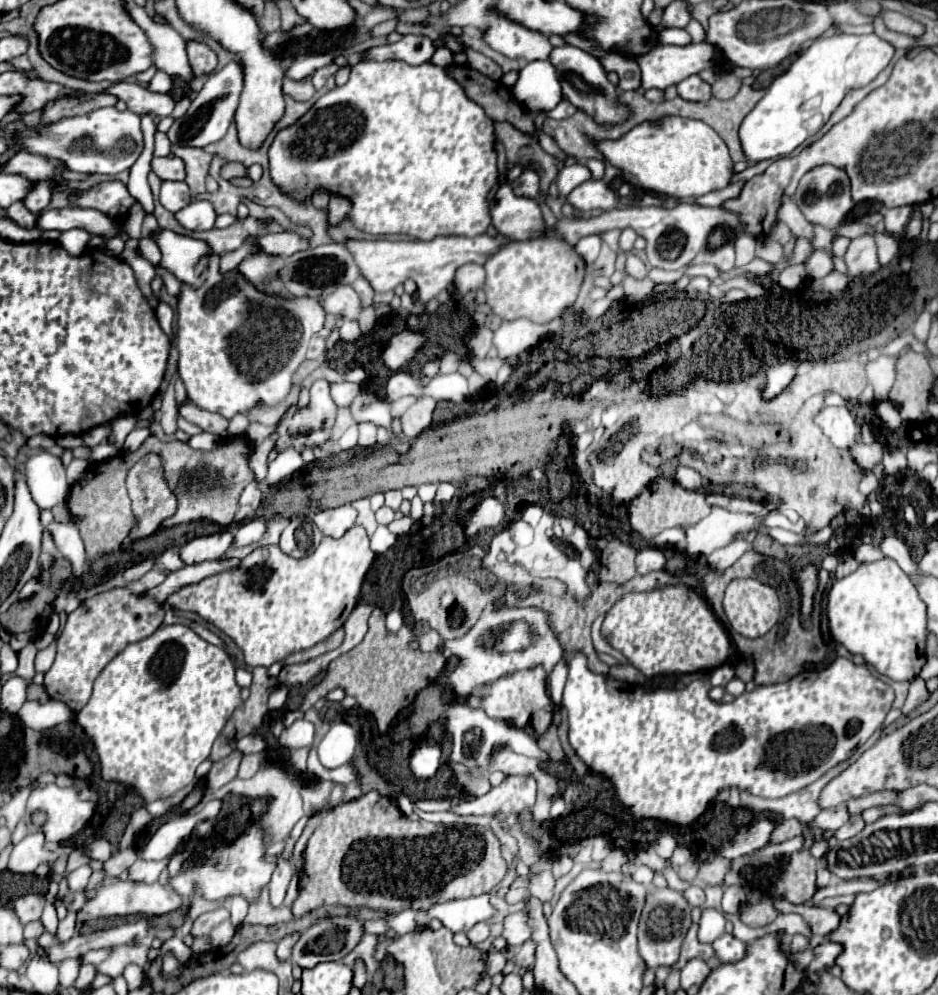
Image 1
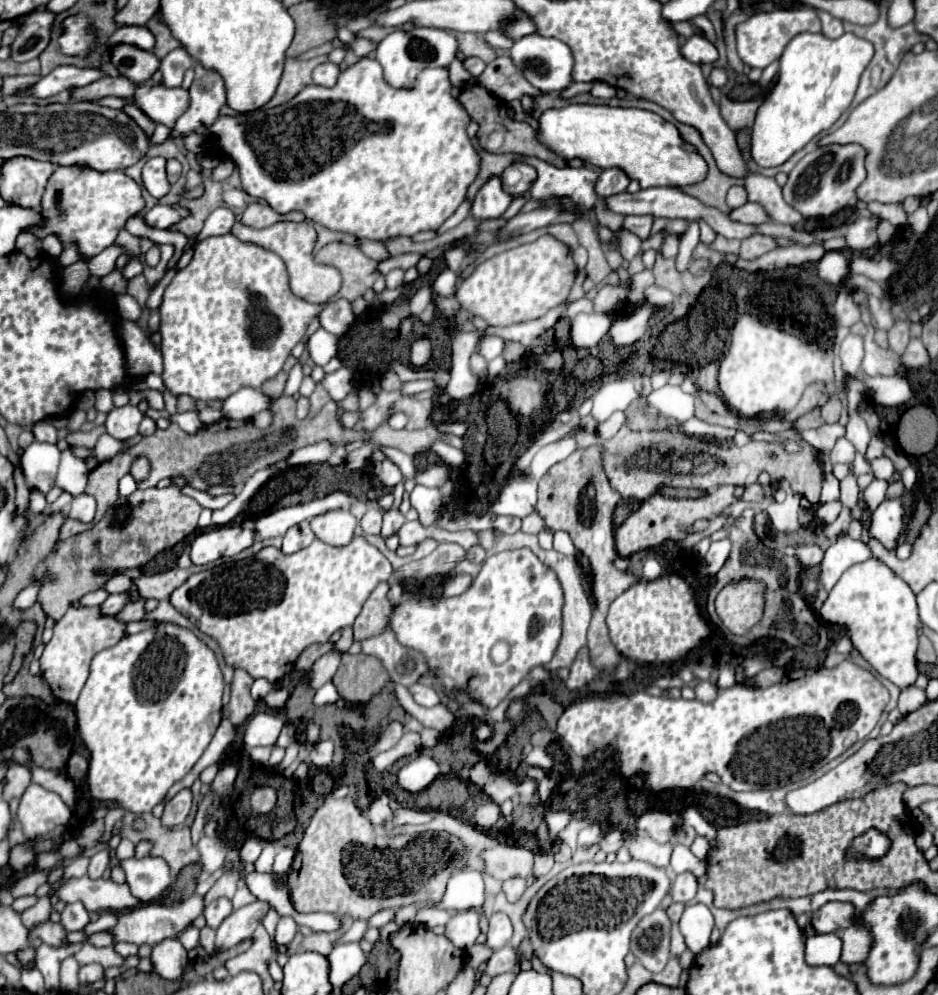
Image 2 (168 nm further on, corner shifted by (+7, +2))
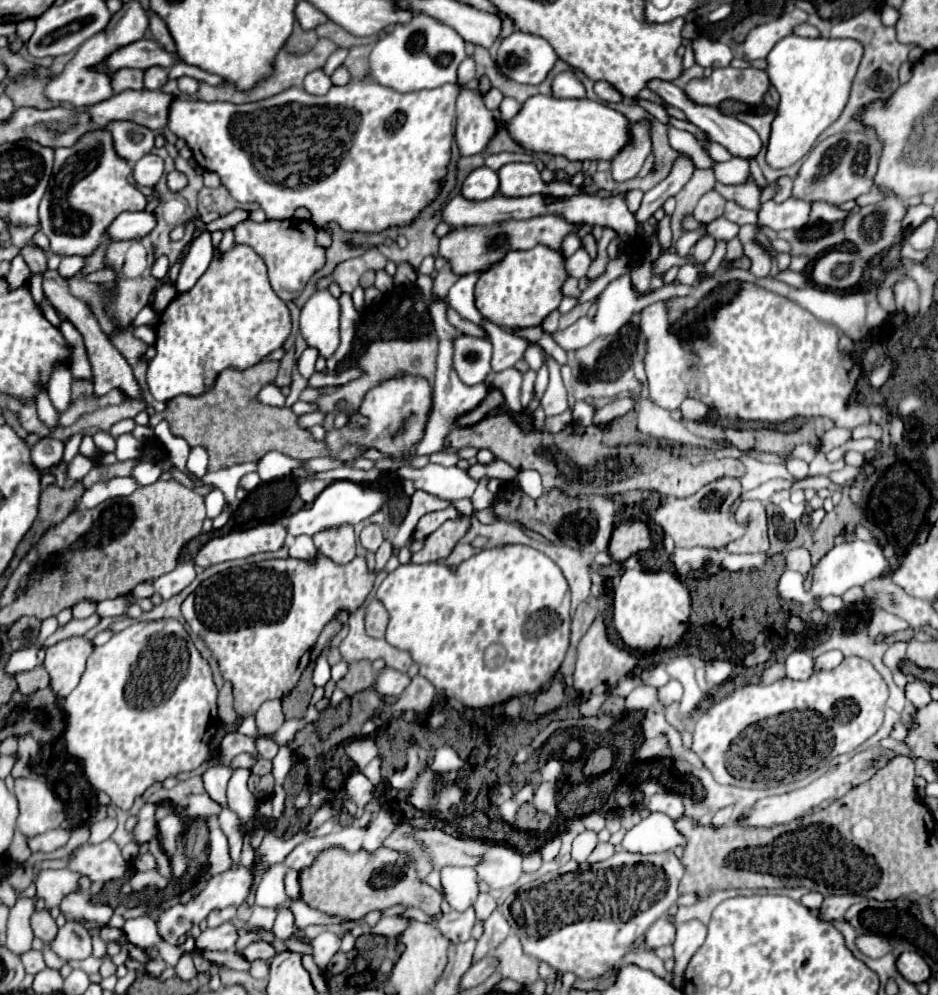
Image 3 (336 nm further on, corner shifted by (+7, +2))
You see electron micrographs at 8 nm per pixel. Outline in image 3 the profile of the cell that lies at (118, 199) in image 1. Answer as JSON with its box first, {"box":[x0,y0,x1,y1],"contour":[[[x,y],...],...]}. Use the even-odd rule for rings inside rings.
{"box":[40,131,146,257],"contour":[[[106,131],[84,135],[72,149],[56,149],[50,185],[40,201],[40,227],[50,239],[52,253],[88,257],[100,247],[110,223],[120,213],[146,207],[146,197],[128,183],[130,171],[130,165],[116,157]]]}

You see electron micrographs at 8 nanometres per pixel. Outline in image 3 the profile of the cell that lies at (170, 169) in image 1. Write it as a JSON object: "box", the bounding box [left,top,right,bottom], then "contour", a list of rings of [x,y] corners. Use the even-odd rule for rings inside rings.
{"box":[168,171,188,191],"contour":[[[172,171],[172,173],[168,173],[168,189],[170,191],[180,191],[182,187],[186,187],[186,183],[188,183],[188,179],[186,179],[186,175],[184,173],[180,173],[180,171]]]}

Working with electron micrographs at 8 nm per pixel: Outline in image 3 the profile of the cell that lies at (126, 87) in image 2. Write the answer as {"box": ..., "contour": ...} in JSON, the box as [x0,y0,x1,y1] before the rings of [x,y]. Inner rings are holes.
{"box":[112,69,142,93],"contour":[[[120,69],[112,75],[114,93],[122,93],[126,89],[142,89],[142,71],[140,69]]]}

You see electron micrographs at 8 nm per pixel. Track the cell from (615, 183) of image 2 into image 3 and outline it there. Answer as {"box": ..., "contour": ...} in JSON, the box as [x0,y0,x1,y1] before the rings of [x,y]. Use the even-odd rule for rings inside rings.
{"box":[610,123,652,183],"contour":[[[634,123],[632,145],[628,145],[628,149],[622,149],[612,161],[612,171],[610,171],[612,179],[622,183],[636,177],[650,151],[652,151],[652,141],[650,141],[648,123]]]}

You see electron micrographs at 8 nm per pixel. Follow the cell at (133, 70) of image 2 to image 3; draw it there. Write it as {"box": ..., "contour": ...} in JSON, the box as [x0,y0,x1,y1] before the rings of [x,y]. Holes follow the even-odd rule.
{"box":[144,67,168,89],"contour":[[[148,67],[144,71],[144,87],[146,89],[160,89],[168,79],[168,69],[164,67]]]}

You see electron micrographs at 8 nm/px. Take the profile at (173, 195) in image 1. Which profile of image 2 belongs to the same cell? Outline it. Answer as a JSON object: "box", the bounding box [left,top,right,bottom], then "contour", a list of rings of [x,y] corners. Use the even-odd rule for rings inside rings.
{"box":[142,157,170,199],"contour":[[[154,157],[154,159],[146,161],[146,165],[142,167],[142,183],[148,189],[148,193],[156,199],[160,199],[162,195],[166,195],[170,191],[164,157]]]}

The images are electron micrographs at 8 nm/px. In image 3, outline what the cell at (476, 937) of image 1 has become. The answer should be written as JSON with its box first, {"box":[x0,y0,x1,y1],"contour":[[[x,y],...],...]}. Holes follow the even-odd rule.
{"box":[436,909,476,943],"contour":[[[468,909],[464,913],[460,911],[450,911],[442,915],[436,925],[444,937],[448,937],[452,943],[462,943],[472,937],[472,927],[476,923],[474,909]]]}

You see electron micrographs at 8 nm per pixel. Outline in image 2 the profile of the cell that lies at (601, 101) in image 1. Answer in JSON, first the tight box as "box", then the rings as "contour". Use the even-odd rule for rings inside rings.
{"box":[510,35,574,91],"contour":[[[526,35],[522,39],[516,39],[512,49],[510,49],[510,59],[512,63],[524,73],[524,77],[540,91],[560,91],[564,87],[568,87],[572,83],[572,67],[574,67],[574,59],[572,53],[568,49],[568,45],[564,45],[558,39],[552,37],[542,37],[542,35]]]}

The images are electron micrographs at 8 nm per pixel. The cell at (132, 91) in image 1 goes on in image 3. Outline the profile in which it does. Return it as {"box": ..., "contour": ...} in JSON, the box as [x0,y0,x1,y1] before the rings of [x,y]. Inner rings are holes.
{"box":[166,75,458,233],"contour":[[[366,75],[342,87],[334,85],[322,97],[298,87],[246,105],[174,97],[166,127],[188,143],[202,169],[220,175],[222,185],[236,201],[258,203],[268,219],[290,219],[298,207],[306,207],[312,213],[312,223],[320,229],[334,221],[350,233],[380,233],[390,227],[412,225],[440,195],[452,155],[456,97],[458,85],[396,93]]]}

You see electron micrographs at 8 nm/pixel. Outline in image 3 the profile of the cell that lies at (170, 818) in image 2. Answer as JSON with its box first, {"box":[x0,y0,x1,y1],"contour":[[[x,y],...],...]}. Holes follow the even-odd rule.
{"box":[134,803,160,843],"contour":[[[146,803],[142,807],[142,811],[138,815],[138,827],[134,829],[134,839],[138,843],[150,841],[150,839],[154,839],[158,835],[158,821],[154,817],[154,813],[156,813],[158,807],[160,807],[158,803]]]}

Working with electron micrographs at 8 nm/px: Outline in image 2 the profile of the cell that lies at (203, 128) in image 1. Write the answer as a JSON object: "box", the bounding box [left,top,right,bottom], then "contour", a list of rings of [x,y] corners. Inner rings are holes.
{"box":[172,65,226,137],"contour":[[[194,65],[196,77],[190,87],[190,107],[178,119],[172,137],[180,137],[184,133],[194,133],[198,125],[210,127],[220,117],[220,107],[226,103],[226,89],[220,73],[204,69],[202,65]]]}

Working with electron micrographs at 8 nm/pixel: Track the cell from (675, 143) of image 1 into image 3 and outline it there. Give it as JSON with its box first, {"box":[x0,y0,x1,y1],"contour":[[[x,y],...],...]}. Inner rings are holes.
{"box":[506,95,632,161],"contour":[[[552,95],[530,97],[506,129],[524,149],[562,155],[568,161],[612,161],[632,141],[632,123],[624,113],[592,99],[558,99]]]}

